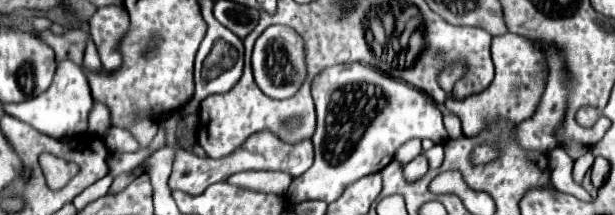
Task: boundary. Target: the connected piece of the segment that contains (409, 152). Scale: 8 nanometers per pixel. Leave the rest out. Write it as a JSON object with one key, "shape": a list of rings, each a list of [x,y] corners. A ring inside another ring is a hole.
{"shape":[[[411,139],[409,143],[403,143],[403,145],[397,149],[395,159],[405,165],[405,163],[409,163],[411,159],[415,159],[419,153],[421,153],[421,141],[419,141],[419,139]]]}

